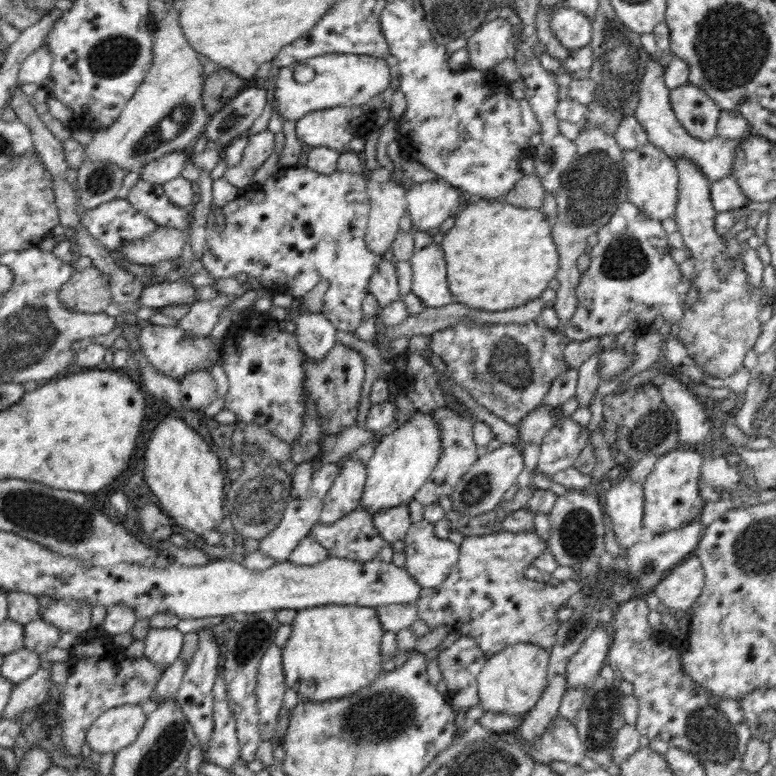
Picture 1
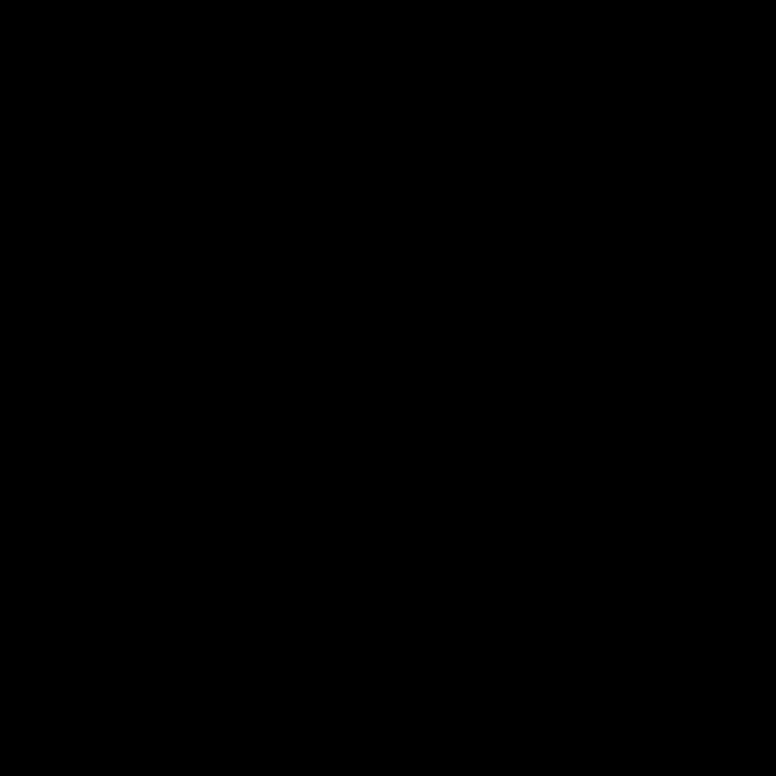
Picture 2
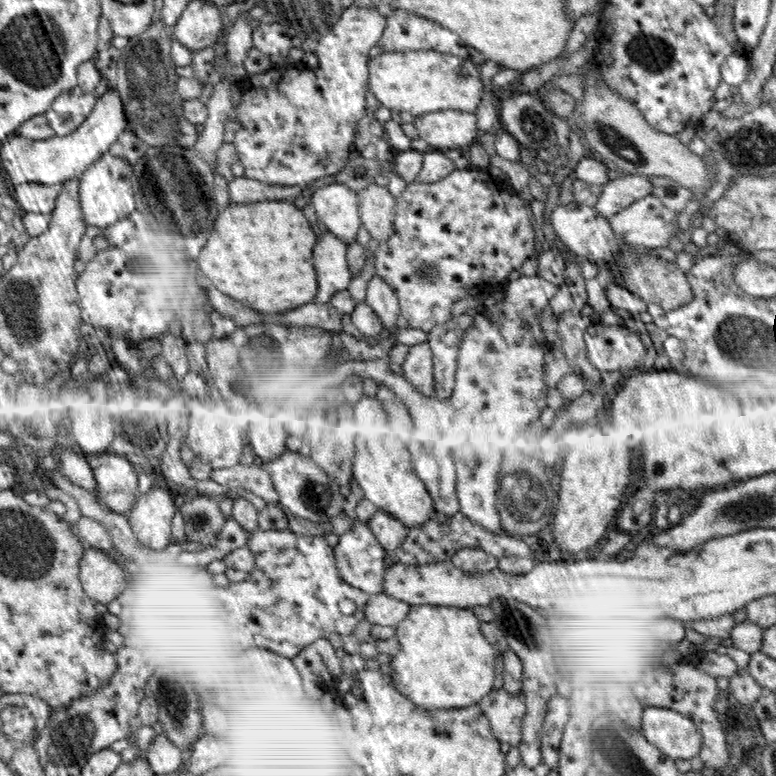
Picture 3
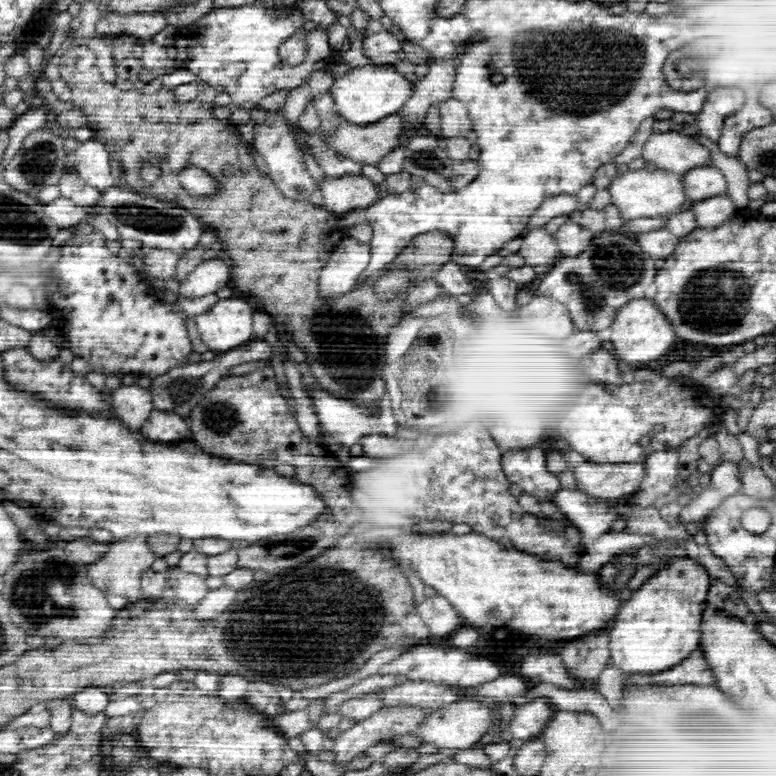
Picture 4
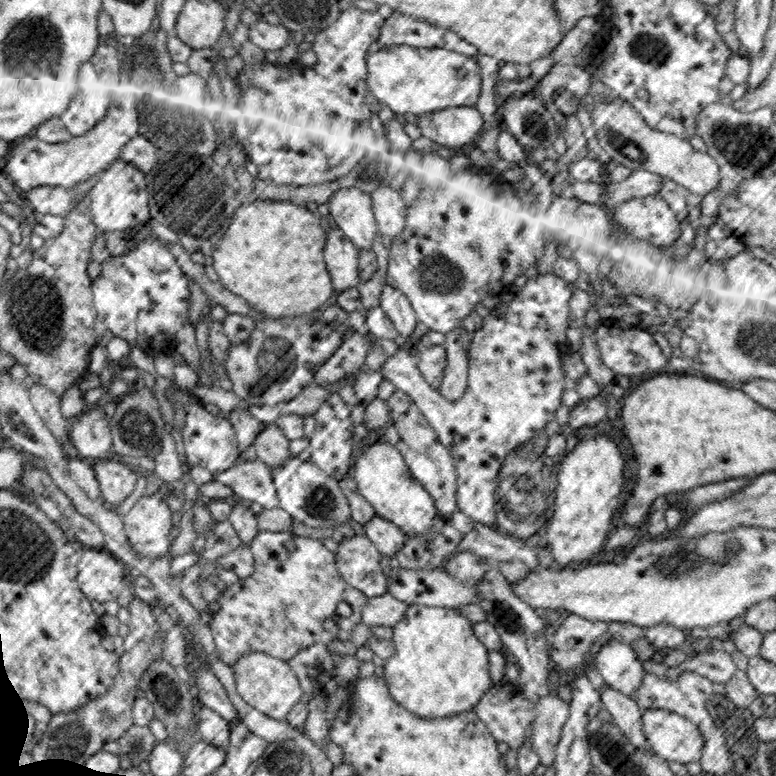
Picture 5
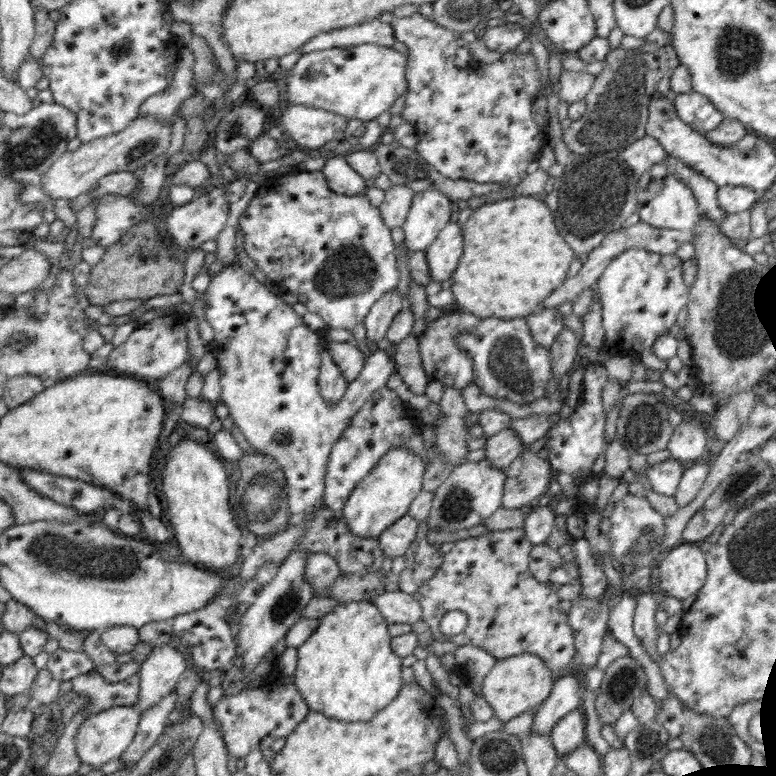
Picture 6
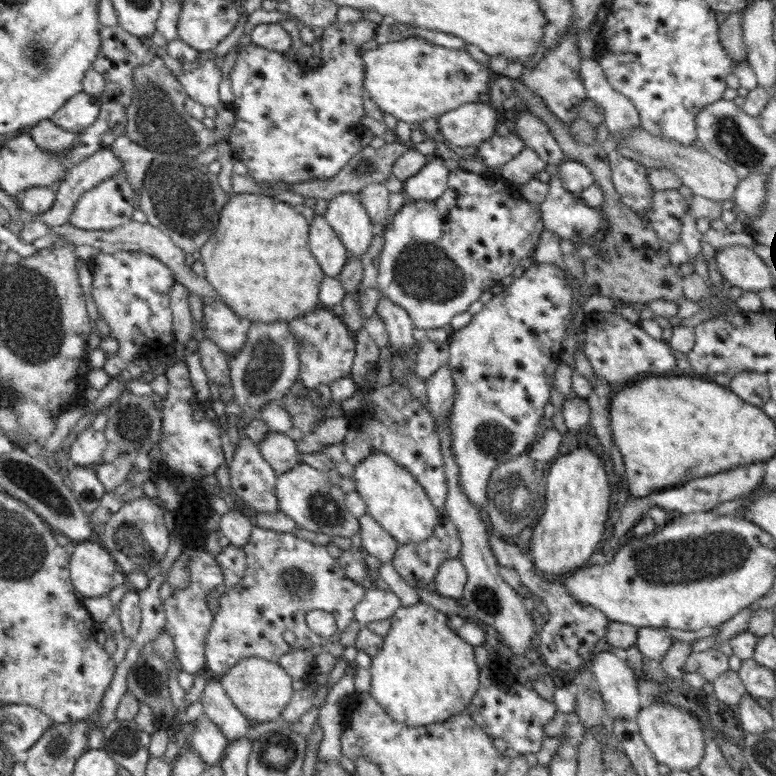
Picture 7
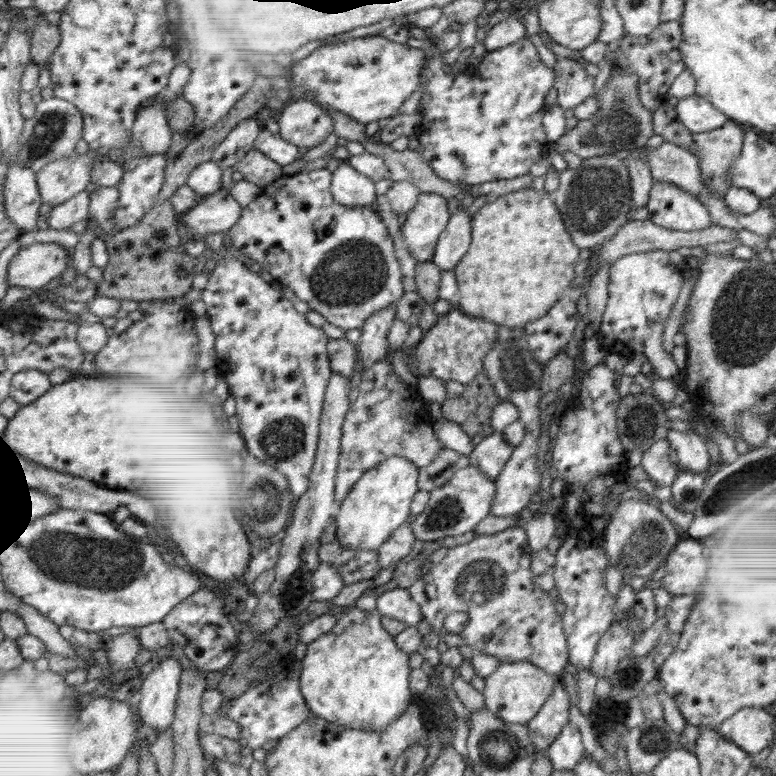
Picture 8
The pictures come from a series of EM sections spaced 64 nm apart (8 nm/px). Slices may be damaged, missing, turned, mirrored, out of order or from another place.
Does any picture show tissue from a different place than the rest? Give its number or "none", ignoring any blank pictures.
4

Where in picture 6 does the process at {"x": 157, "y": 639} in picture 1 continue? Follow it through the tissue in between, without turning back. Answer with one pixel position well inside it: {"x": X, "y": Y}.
{"x": 163, "y": 668}

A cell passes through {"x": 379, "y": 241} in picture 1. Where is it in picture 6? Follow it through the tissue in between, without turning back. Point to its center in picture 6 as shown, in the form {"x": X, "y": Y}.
{"x": 397, "y": 199}

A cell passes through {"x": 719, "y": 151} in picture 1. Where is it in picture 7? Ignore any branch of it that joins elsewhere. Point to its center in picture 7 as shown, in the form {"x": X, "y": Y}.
{"x": 19, "y": 164}

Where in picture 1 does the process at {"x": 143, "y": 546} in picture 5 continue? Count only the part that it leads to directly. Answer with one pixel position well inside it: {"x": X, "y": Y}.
{"x": 623, "y": 503}

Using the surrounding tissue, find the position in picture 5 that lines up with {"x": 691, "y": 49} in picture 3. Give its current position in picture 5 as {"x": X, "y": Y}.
{"x": 692, "y": 47}

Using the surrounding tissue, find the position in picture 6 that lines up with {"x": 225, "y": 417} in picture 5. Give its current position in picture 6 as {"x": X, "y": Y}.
{"x": 557, "y": 415}

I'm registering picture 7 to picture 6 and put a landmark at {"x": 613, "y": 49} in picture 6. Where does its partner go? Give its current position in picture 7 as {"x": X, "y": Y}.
{"x": 162, "y": 49}

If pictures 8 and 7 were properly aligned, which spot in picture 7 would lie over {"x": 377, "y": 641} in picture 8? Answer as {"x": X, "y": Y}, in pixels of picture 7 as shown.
{"x": 398, "y": 641}

